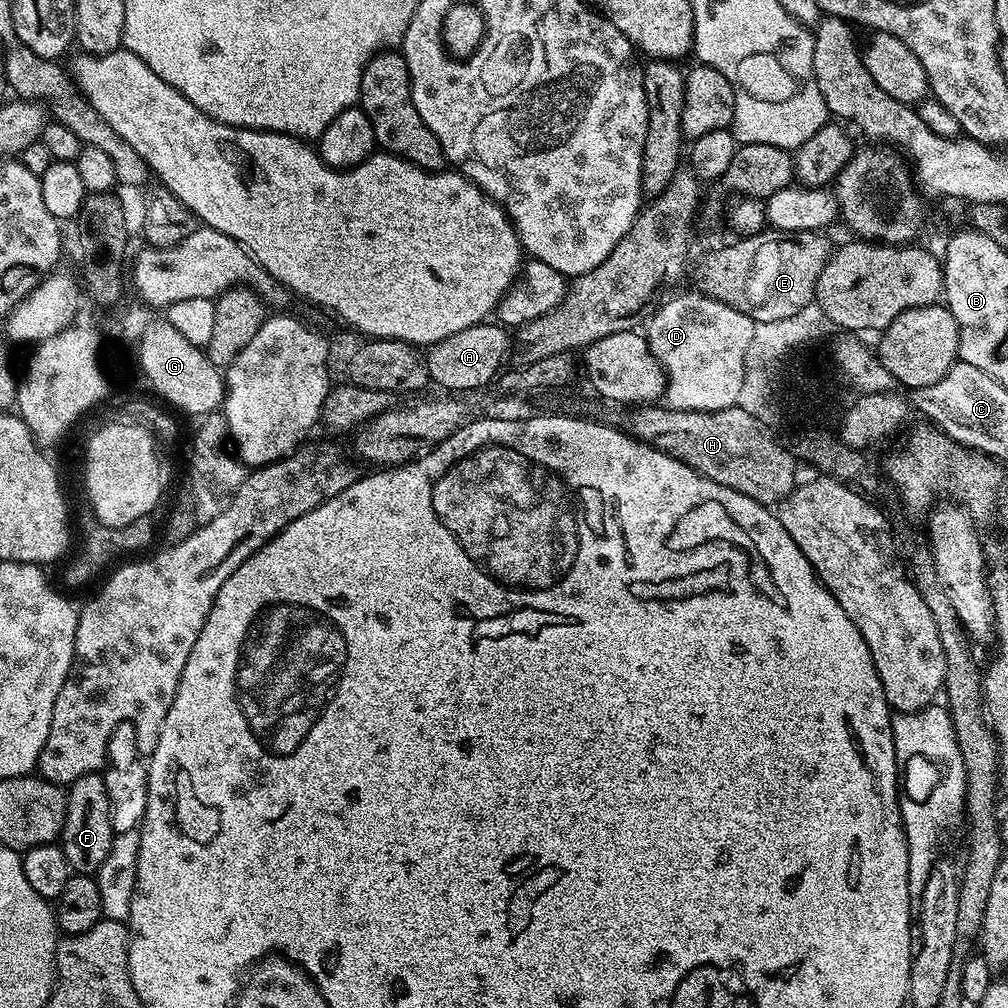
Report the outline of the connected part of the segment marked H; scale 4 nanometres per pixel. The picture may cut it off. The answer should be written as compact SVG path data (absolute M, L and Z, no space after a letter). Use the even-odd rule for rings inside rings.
M640 406L628 416L626 431L641 444L651 444L659 452L673 456L706 478L738 490L765 506L779 505L792 493L791 460L780 454L772 437L751 416L742 412L716 415L689 415L685 409L669 406Z

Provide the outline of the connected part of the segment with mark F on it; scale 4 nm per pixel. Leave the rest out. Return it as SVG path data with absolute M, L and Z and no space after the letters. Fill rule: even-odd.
M92 773L76 779L68 790L66 822L60 839L69 869L77 875L95 875L110 852L114 836L110 822L109 795L106 794L103 775Z

